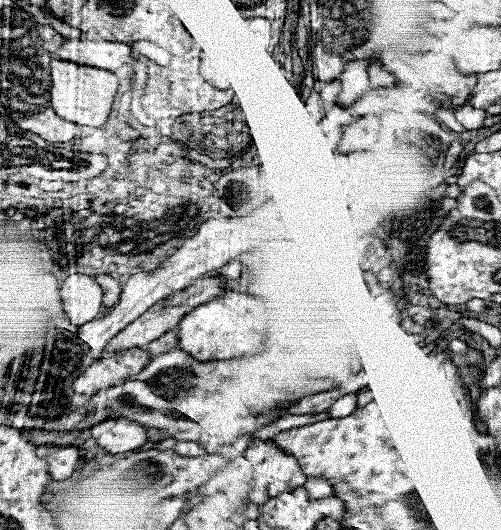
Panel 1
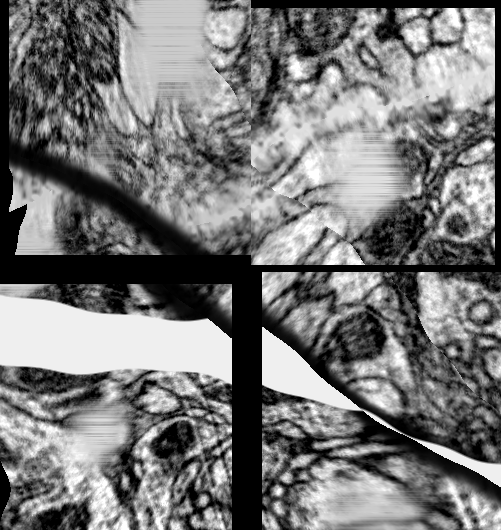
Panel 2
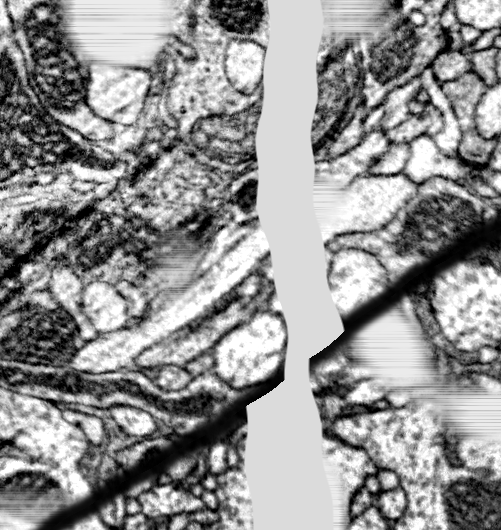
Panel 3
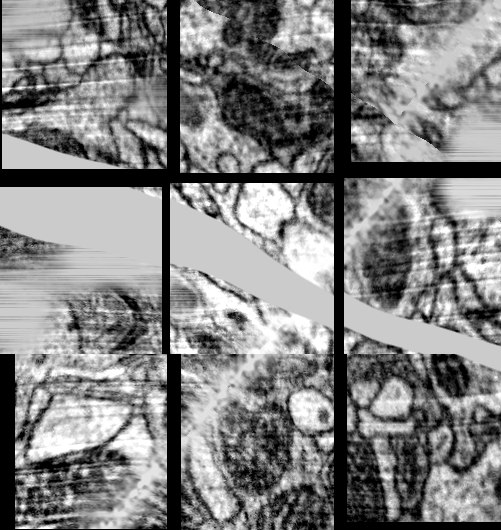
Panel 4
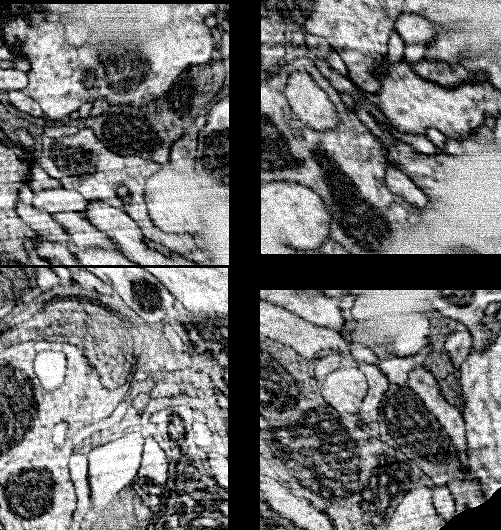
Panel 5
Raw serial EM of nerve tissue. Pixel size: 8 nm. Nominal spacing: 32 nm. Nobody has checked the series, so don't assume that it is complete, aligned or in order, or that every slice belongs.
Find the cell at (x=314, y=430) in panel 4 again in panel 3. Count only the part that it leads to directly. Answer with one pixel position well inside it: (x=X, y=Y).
(x=105, y=309)

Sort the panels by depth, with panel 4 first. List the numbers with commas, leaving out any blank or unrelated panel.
4, 5, 2, 1, 3

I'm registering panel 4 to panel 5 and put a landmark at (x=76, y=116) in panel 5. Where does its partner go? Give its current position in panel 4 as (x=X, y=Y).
(x=205, y=65)

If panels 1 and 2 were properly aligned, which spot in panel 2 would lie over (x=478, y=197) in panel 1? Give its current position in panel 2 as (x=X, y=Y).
(x=454, y=218)

